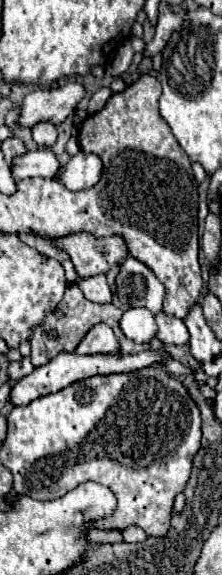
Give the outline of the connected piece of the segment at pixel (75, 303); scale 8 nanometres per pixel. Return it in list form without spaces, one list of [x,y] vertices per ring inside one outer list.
[[[70,283],[66,287],[66,293],[64,293],[62,301],[58,303],[58,307],[46,315],[46,319],[34,329],[34,333],[30,337],[30,343],[32,343],[32,363],[34,363],[34,367],[46,365],[52,357],[56,357],[62,351],[74,351],[78,347],[78,343],[84,339],[84,335],[96,323],[100,323],[100,321],[106,323],[106,325],[110,325],[112,331],[116,333],[116,337],[120,341],[120,353],[138,353],[138,351],[148,349],[148,345],[136,345],[134,341],[130,341],[130,339],[124,337],[124,333],[120,331],[120,317],[122,317],[122,311],[118,307],[106,309],[106,305],[96,305],[96,303],[88,301],[82,295],[82,289],[78,287],[78,283]]]

